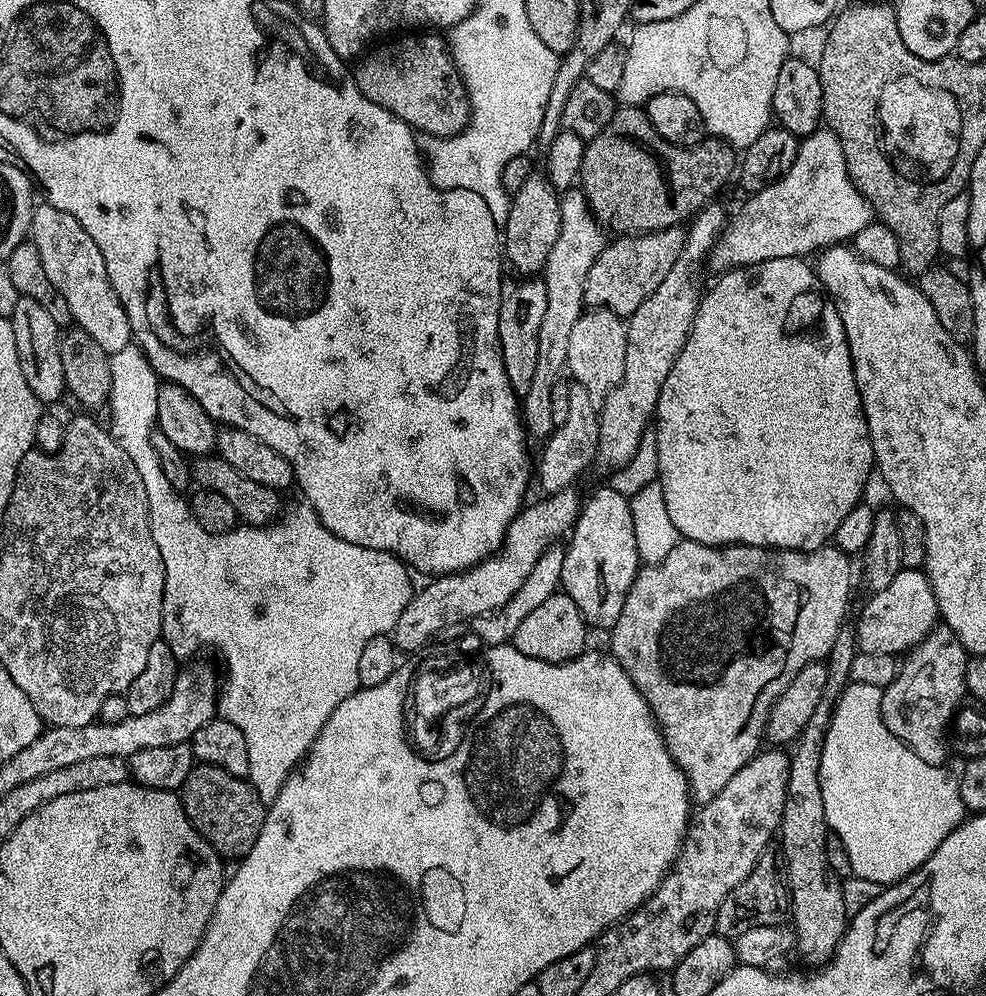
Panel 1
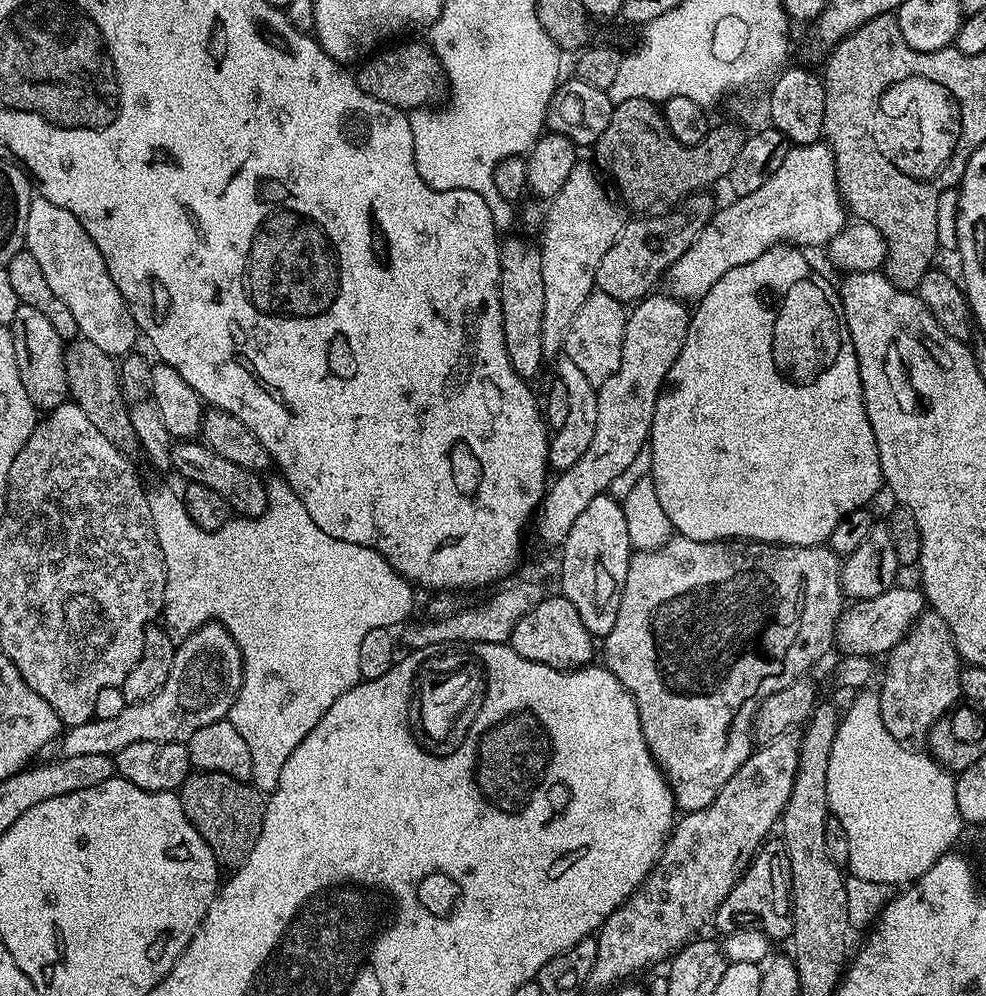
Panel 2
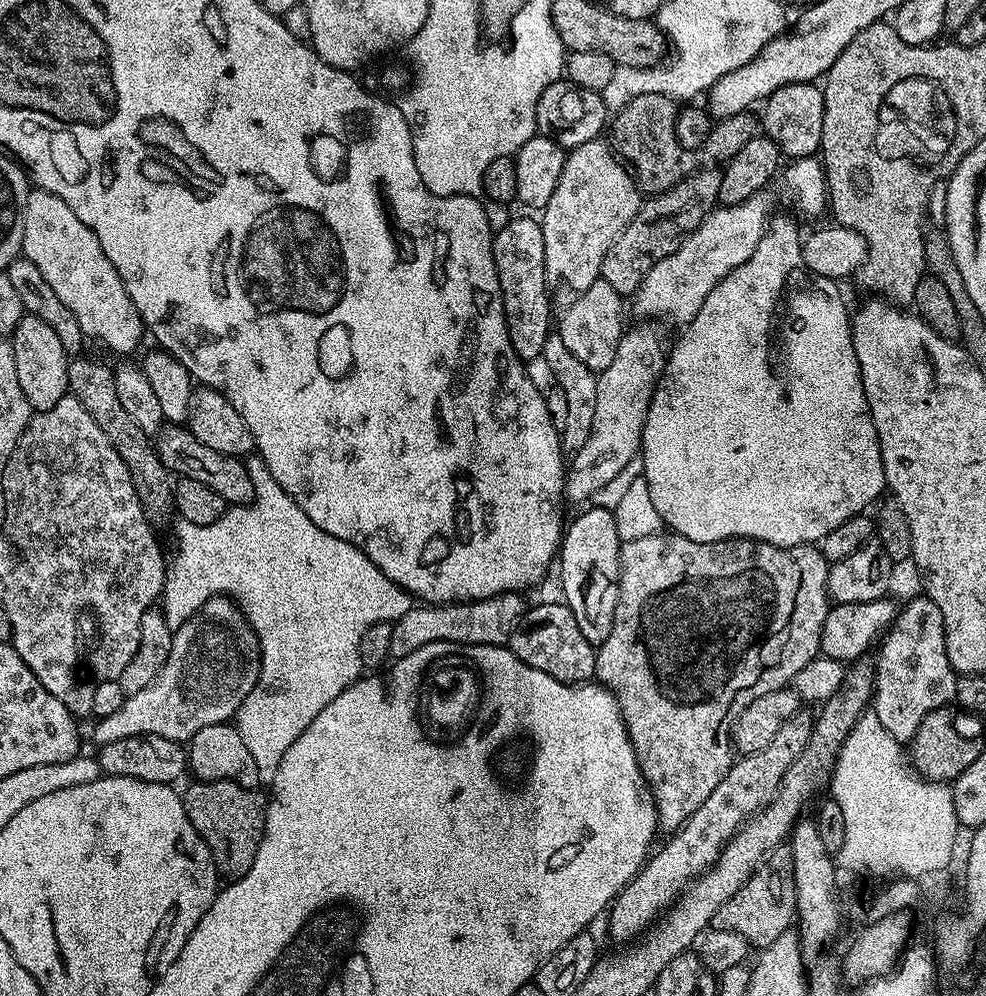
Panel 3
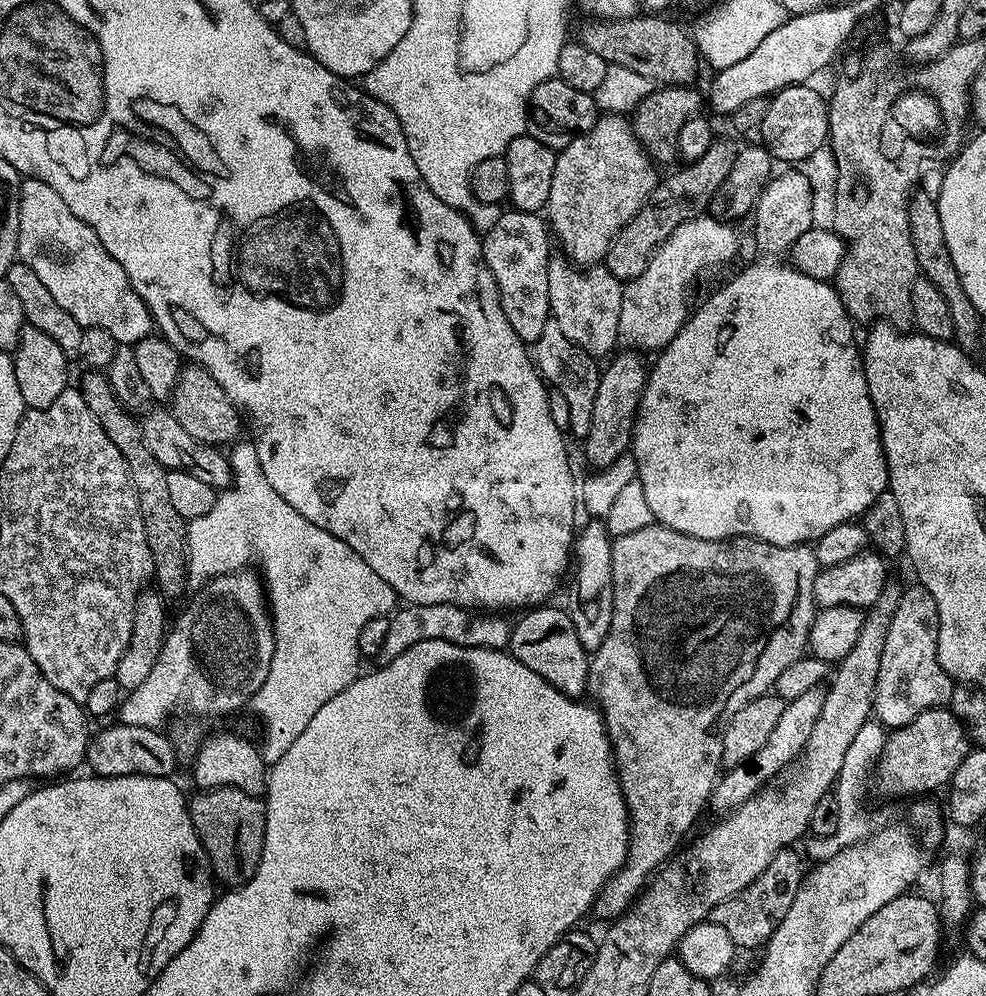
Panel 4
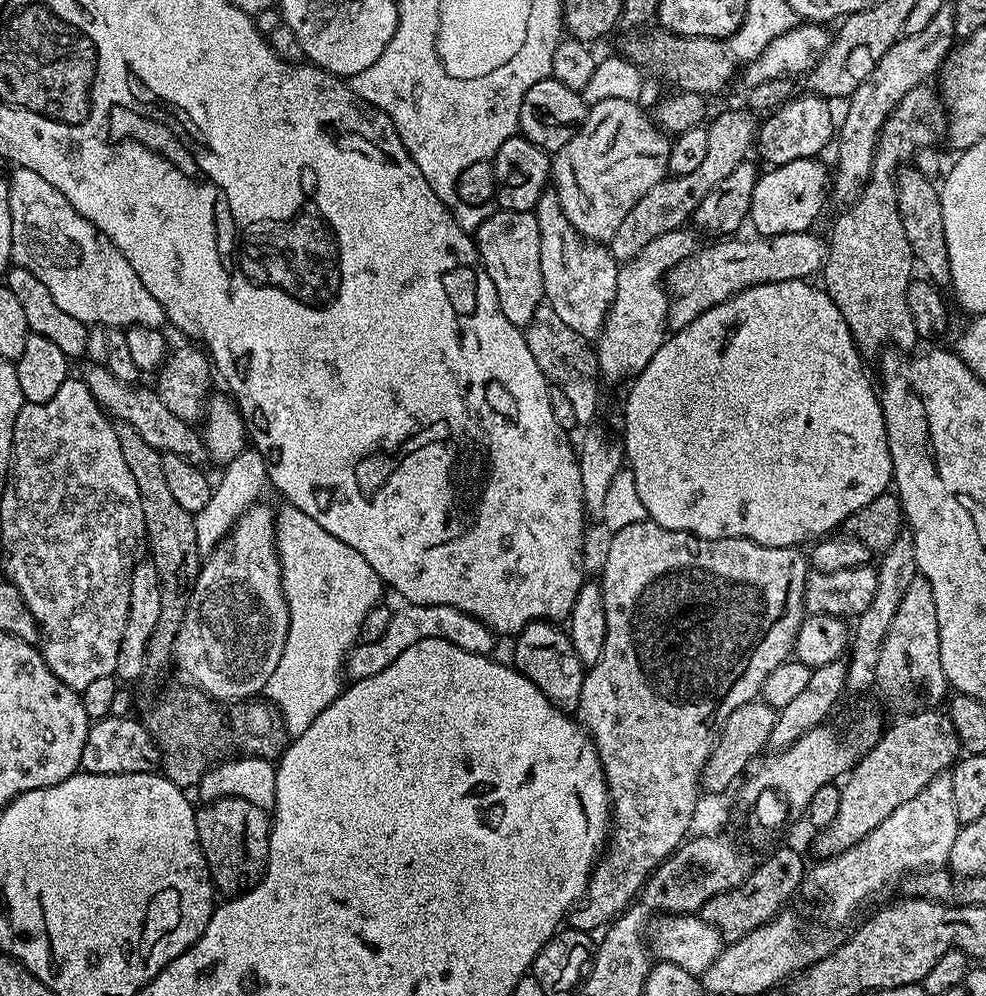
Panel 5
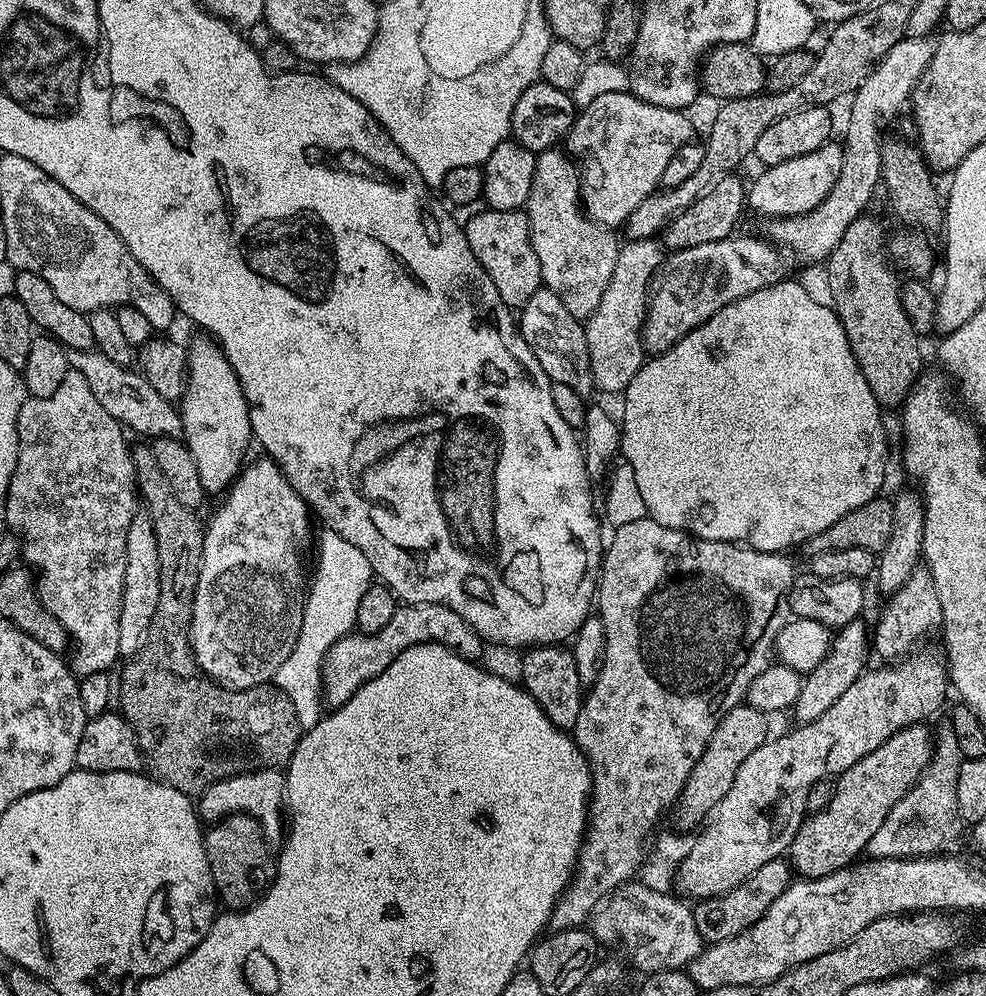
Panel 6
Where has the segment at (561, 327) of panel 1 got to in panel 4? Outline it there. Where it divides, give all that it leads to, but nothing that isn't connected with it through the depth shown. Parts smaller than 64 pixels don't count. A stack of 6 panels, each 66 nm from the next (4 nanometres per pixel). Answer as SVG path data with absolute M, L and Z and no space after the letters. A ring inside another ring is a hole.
M601 115L586 134L574 138L570 146L561 148L556 153L554 182L550 182L546 220L555 239L557 236L565 248L563 251L567 259L580 266L596 266L607 257L616 235L628 225L634 214L638 214L638 210L642 210L658 183L657 165L640 144L631 123L623 115L615 115Z

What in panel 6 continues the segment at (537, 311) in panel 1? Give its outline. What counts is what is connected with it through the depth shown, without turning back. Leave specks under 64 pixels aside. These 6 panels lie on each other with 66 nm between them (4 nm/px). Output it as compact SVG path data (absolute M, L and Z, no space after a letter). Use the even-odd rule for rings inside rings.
M493 208L483 211L463 221L466 242L470 242L470 250L474 250L474 258L478 258L482 270L490 274L490 282L494 282L498 298L502 298L508 308L519 310L530 302L530 298L542 286L538 254L534 254L534 246L530 242L527 211L511 212Z

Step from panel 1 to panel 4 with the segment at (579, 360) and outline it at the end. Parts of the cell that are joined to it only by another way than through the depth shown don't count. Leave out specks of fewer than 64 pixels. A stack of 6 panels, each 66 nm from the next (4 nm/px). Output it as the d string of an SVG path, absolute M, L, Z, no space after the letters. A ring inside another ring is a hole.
M553 255L548 262L551 319L560 327L562 334L566 334L566 338L570 338L570 342L578 345L583 352L597 358L607 357L620 340L624 284L617 276L610 274L607 266L583 268L560 256Z

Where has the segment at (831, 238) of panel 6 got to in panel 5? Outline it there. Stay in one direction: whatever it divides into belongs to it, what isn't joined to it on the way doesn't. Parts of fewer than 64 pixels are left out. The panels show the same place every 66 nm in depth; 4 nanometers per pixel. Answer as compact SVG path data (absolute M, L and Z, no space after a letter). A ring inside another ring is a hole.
M951 3L942 6L938 15L918 34L901 36L882 54L880 61L865 80L857 86L847 101L848 109L844 112L844 121L839 121L838 128L844 131L844 149L840 152L840 161L834 168L834 192L840 196L855 197L872 174L872 163L876 157L876 144L880 141L880 132L884 123L892 115L896 105L906 98L915 88L921 87L928 79L935 77L944 67L948 53L957 43L954 30L954 12Z

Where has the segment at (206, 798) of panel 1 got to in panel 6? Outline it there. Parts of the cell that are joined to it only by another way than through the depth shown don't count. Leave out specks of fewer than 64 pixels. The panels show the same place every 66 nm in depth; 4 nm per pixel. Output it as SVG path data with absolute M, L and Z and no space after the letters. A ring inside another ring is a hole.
M245 812L221 816L205 831L204 845L218 900L225 909L249 908L267 892L276 876L276 860L273 849L254 817L246 815Z

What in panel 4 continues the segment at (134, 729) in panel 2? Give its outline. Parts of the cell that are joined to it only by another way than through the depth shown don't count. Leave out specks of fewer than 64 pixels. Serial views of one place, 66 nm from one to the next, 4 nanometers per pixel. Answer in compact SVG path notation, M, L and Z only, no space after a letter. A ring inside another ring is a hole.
M252 570L228 572L224 576L215 576L197 592L200 593L189 602L188 609L177 620L175 617L169 627L158 662L154 662L154 670L150 670L150 678L121 699L119 723L160 730L179 712L188 716L224 716L227 712L238 711L243 704L245 707L262 682L266 682L270 662L276 656L276 633L261 577Z

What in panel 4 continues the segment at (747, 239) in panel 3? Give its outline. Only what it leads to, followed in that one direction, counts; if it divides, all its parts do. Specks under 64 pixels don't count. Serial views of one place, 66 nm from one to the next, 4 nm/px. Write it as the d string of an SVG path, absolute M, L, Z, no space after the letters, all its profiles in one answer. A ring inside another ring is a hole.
M701 214L682 222L656 247L648 260L646 270L624 284L622 314L620 315L620 340L629 349L641 353L659 353L682 330L690 315L688 291L696 276L712 272L728 264L740 252L740 236L727 220L718 220L711 214Z

